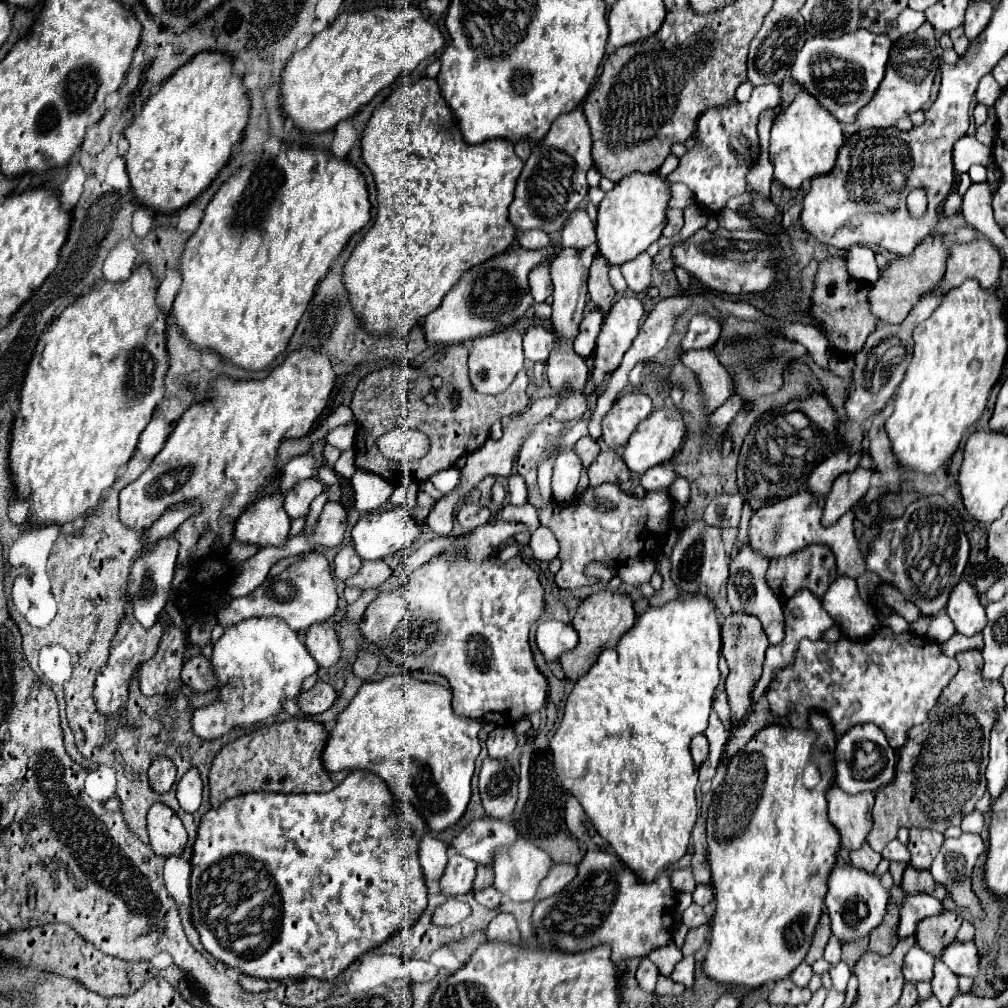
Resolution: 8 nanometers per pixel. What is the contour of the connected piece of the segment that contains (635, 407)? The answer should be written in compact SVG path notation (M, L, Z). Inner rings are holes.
M630 392L614 400L602 422L602 438L610 448L624 448L638 424L652 412L652 398L644 392Z

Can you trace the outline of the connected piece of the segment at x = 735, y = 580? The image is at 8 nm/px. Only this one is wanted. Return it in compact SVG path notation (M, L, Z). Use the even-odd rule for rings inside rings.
M744 540L738 554L730 562L728 602L730 602L734 612L742 610L742 612L748 612L748 614L756 614L762 620L762 626L764 626L764 632L766 632L770 644L780 644L782 636L784 636L782 604L776 598L776 594L770 590L770 586L766 584L766 568L768 568L766 556L758 556L758 552L754 552L754 548L750 548L750 542Z

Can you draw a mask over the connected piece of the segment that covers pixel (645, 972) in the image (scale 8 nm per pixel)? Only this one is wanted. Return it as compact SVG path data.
M642 958L638 972L636 972L636 980L638 980L642 990L654 992L654 986L656 986L656 980L658 980L658 968L650 958Z

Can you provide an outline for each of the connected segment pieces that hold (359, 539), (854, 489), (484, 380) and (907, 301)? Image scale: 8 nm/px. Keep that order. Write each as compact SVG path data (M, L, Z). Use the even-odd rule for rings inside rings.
M394 506L384 512L366 512L360 516L356 526L352 528L352 542L362 560L380 560L398 550L408 548L414 540L424 534L424 526L414 518L408 506Z
M858 466L854 472L844 472L842 476L838 476L838 480L834 480L832 484L830 496L826 496L822 524L836 524L838 518L866 494L870 486L870 476L872 470L862 466Z
M502 330L490 336L480 336L476 340L464 342L470 348L470 380L472 386L482 394L498 394L506 390L516 374L524 368L524 352L522 352L522 336L512 330Z
M942 236L936 238L928 238L924 242L920 242L914 252L910 256L904 258L896 258L892 260L884 270L880 270L880 278L868 286L868 296L870 296L870 312L888 324L902 324L904 318L910 314L910 310L914 308L914 304L918 302L918 298L934 288L944 272L946 272L946 242Z

